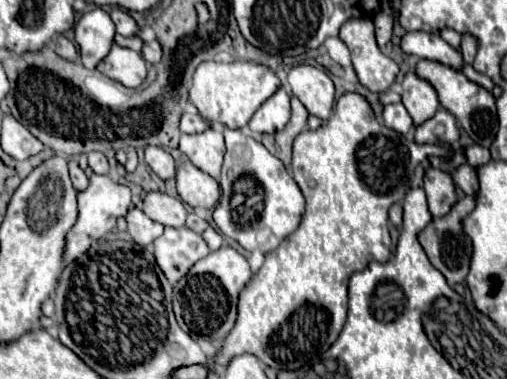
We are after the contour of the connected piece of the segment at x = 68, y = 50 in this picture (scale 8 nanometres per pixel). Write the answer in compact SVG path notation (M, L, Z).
M60 36L60 38L56 40L54 50L56 50L56 54L58 54L58 56L62 56L62 58L64 58L64 60L68 60L68 62L76 62L76 60L78 60L76 46L74 46L68 38L64 38L64 36Z

